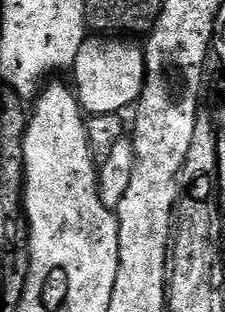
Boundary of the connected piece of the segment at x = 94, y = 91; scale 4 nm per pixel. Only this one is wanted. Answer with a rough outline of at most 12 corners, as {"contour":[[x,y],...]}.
{"contour":[[121,36],[86,37],[71,67],[86,115],[140,98],[145,51]]}

